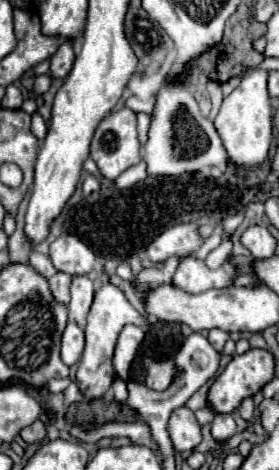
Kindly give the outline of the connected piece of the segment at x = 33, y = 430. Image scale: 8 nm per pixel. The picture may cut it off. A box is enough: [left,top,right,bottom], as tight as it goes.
[20,420,46,444]

